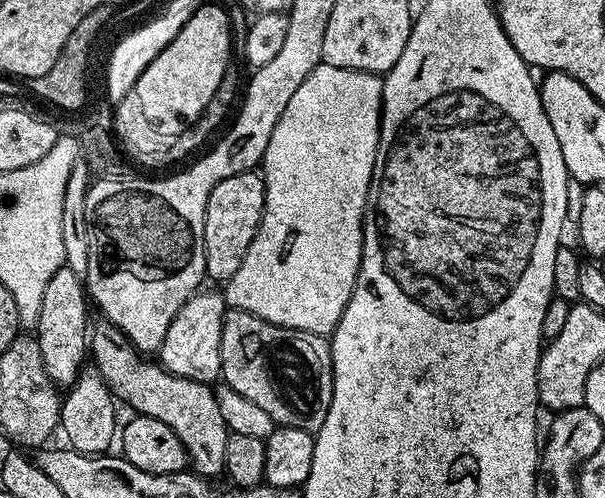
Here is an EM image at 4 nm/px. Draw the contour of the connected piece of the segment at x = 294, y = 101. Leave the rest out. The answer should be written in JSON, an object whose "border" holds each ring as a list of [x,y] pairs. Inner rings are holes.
{"border":[[[327,62],[318,63],[313,74],[295,89],[291,101],[287,101],[287,109],[279,117],[275,129],[271,133],[271,141],[267,141],[265,157],[259,167],[265,181],[265,204],[263,219],[259,221],[256,237],[251,241],[247,253],[243,257],[243,265],[224,284],[223,294],[230,308],[246,311],[274,323],[277,327],[290,327],[300,331],[316,331],[331,333],[337,328],[337,322],[343,317],[343,309],[353,292],[357,280],[357,270],[361,267],[361,242],[365,236],[365,206],[369,203],[369,186],[373,176],[373,166],[377,156],[377,147],[373,143],[373,76],[370,79],[349,79],[351,69],[336,67]]]}

